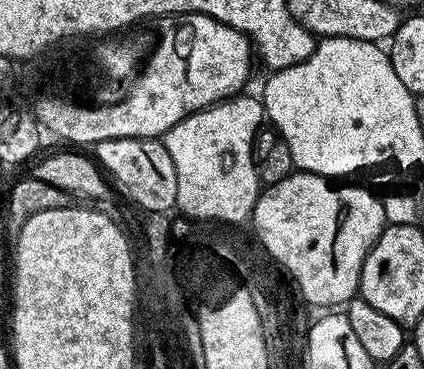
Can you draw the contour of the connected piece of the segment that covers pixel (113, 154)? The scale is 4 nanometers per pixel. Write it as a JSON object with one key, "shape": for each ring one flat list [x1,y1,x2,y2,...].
{"shape":[[109,138,105,142,97,142,93,146,93,156,109,173,116,185,120,184,147,214,167,214,170,208,177,205,177,170,173,170,173,158,169,158,169,150,162,139,156,138]]}

